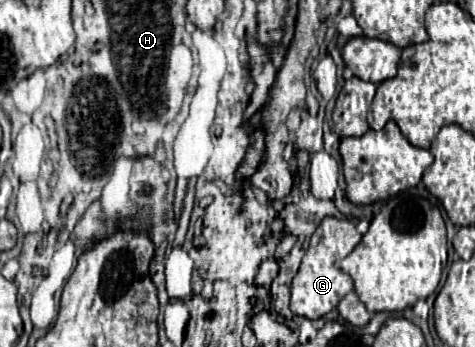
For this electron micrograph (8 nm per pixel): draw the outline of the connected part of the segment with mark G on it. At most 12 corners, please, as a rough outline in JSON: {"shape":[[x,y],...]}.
{"shape":[[324,218],[292,280],[290,310],[322,318],[354,288],[336,266],[360,232]]}

